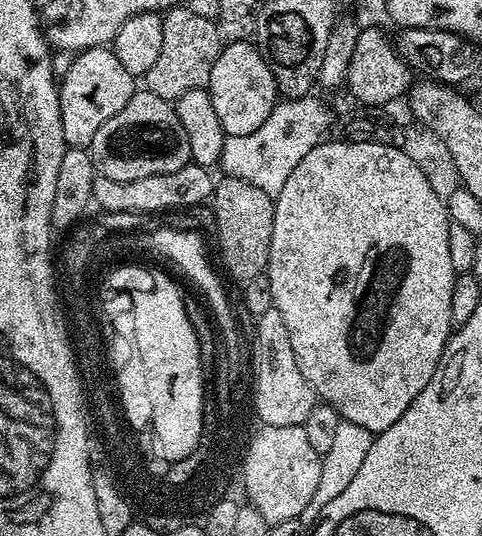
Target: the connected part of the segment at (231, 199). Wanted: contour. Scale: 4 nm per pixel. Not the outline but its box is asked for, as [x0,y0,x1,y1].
[211,176,274,282]

